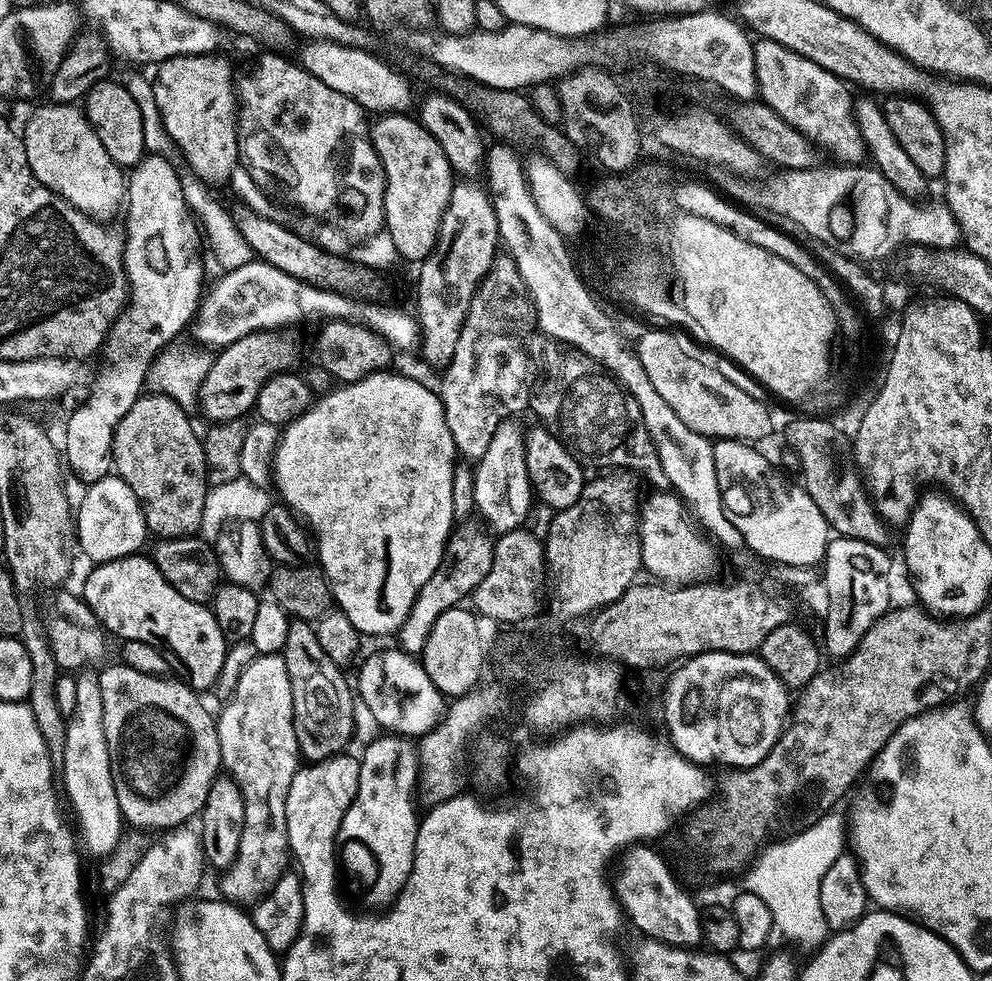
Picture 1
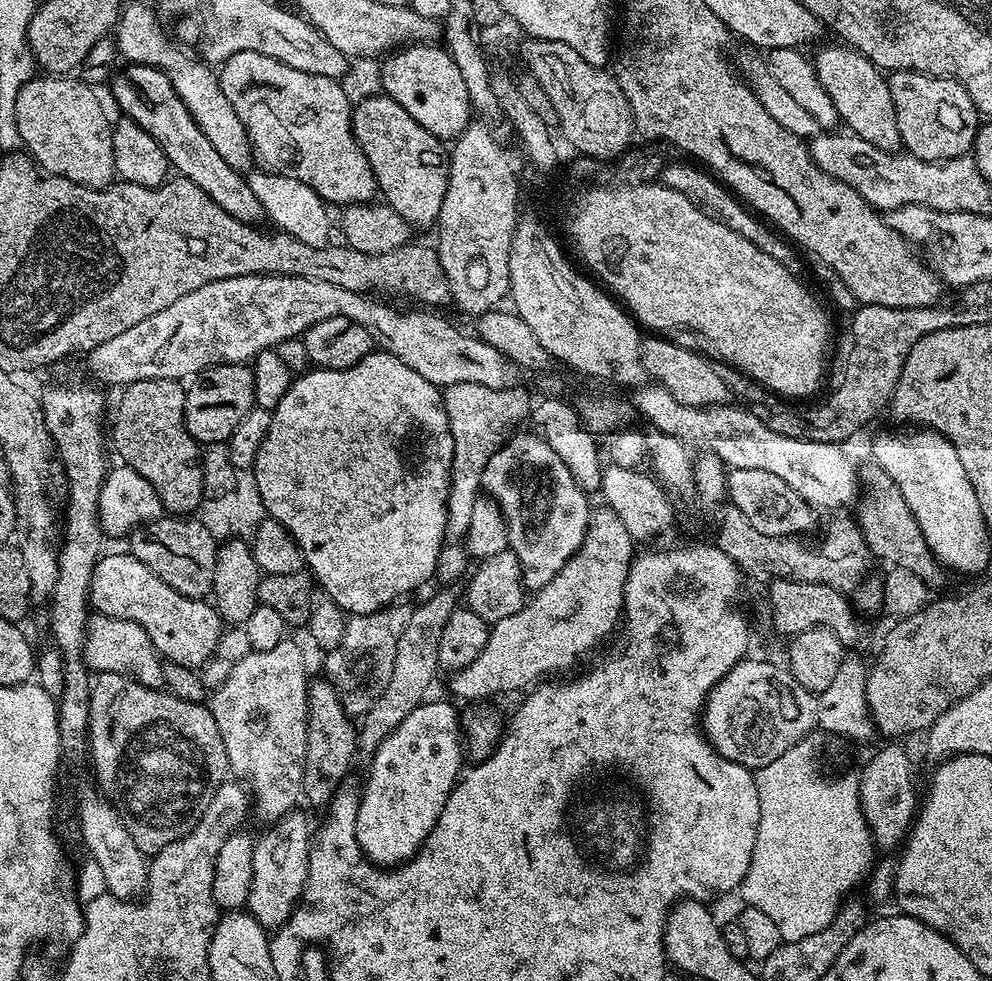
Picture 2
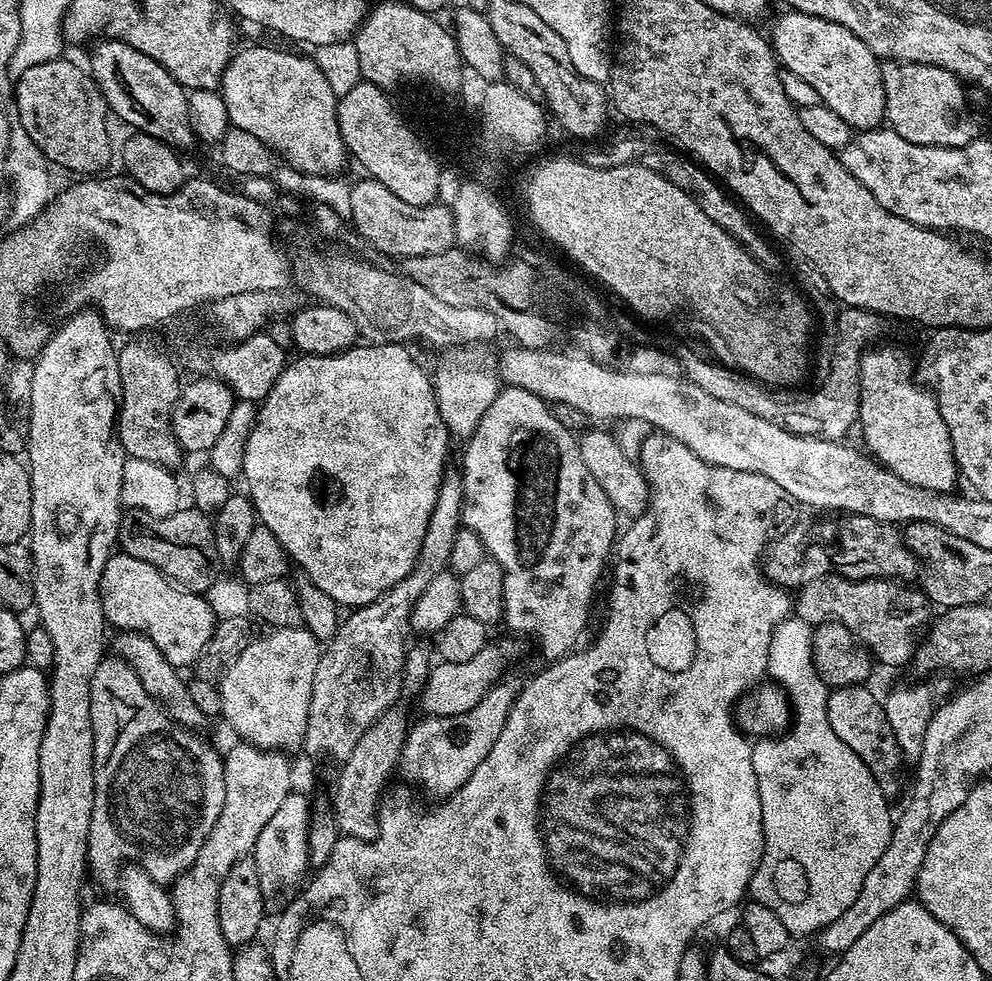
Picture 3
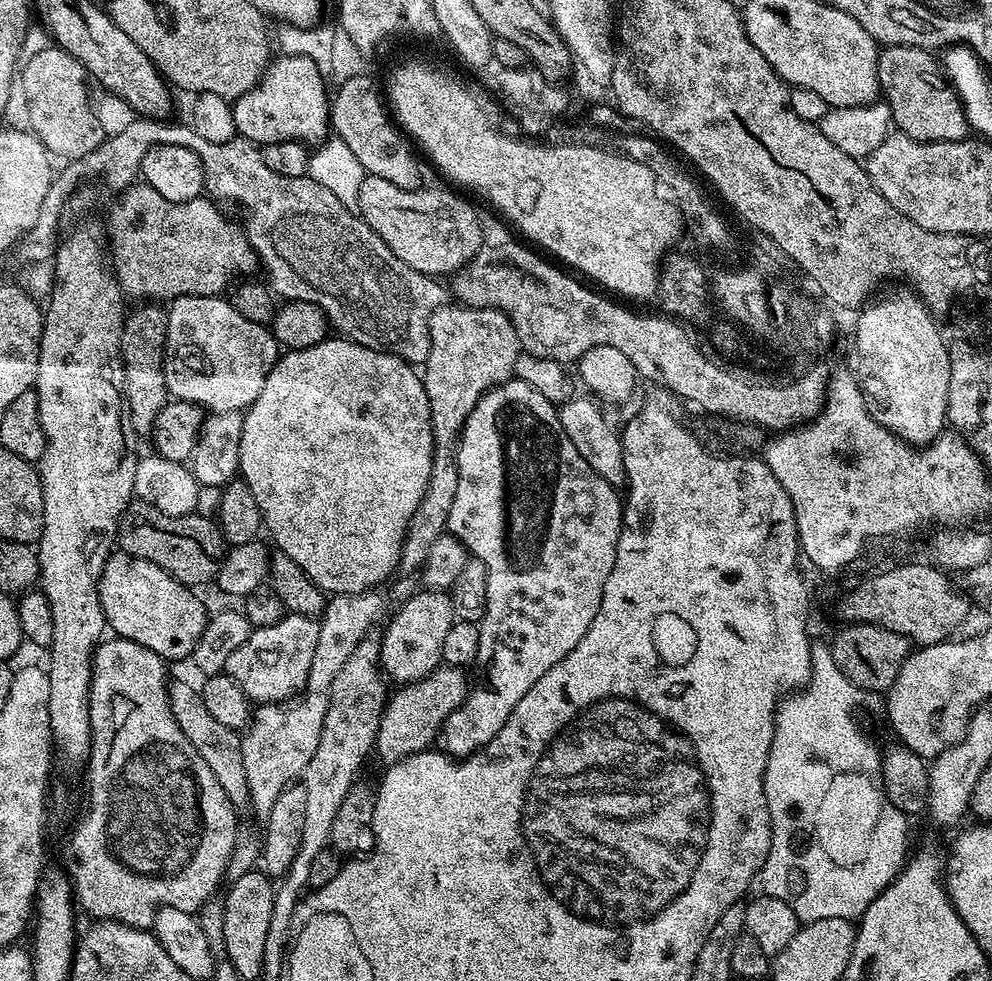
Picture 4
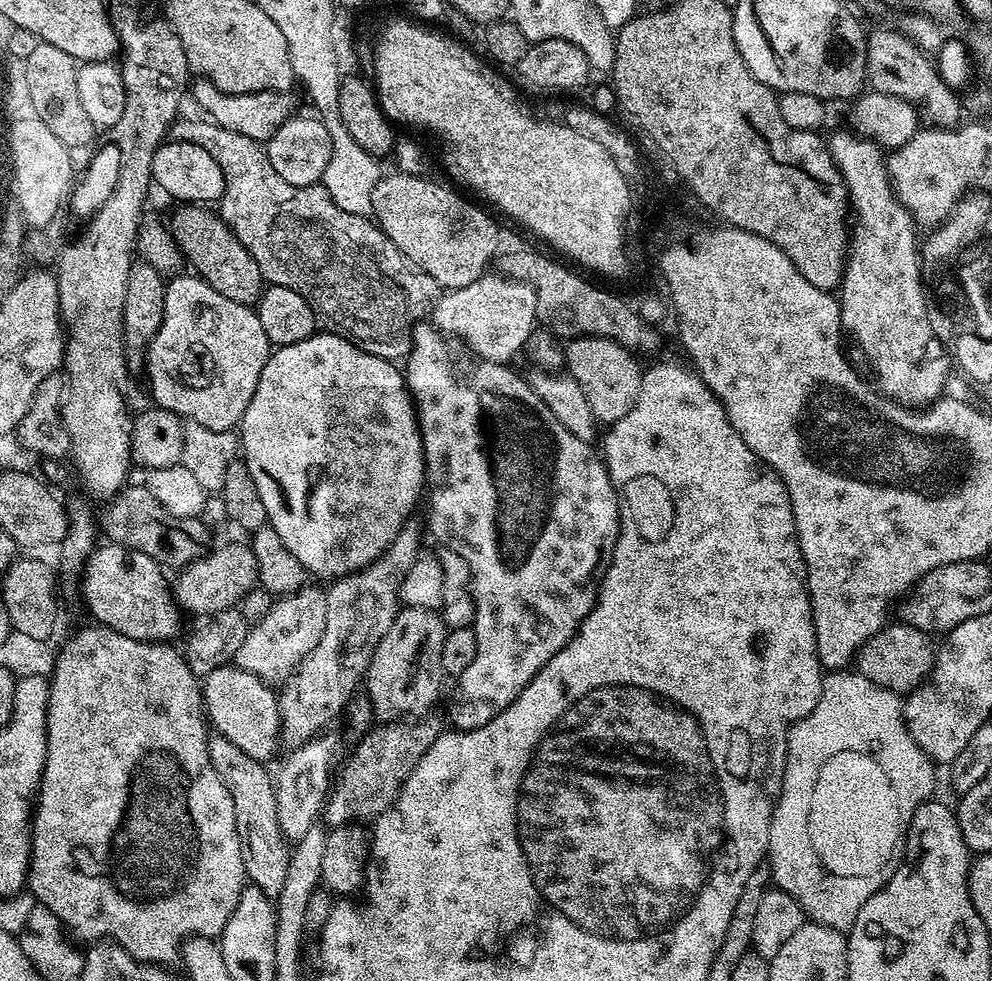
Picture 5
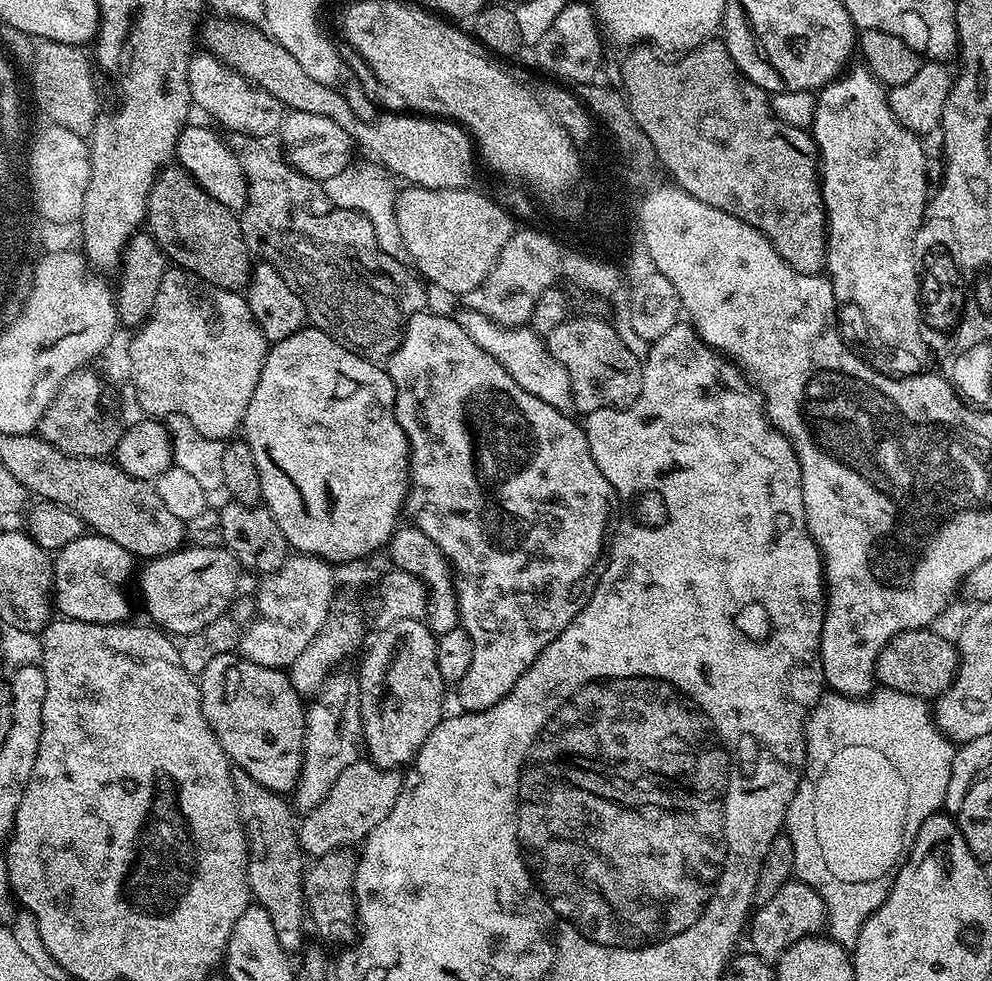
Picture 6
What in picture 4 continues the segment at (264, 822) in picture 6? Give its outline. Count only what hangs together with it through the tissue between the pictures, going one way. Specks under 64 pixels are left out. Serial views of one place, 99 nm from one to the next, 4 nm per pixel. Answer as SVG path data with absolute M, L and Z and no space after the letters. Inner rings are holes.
M173 679L168 686L168 701L179 728L194 746L194 750L201 754L206 766L213 771L222 790L226 791L227 797L230 798L233 808L237 810L242 810L242 807L246 808L250 802L249 786L246 783L239 731L218 722L218 718L215 718L214 714L207 709L199 689L188 682Z

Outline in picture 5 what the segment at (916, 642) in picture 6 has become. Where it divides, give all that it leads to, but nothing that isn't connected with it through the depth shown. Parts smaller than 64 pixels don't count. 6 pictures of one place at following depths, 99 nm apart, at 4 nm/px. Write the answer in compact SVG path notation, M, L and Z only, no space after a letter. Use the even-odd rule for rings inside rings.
M889 622L878 634L864 643L856 654L855 671L862 673L870 682L889 688L897 694L912 692L928 679L932 663L936 660L937 649L932 648L933 637L903 622Z

